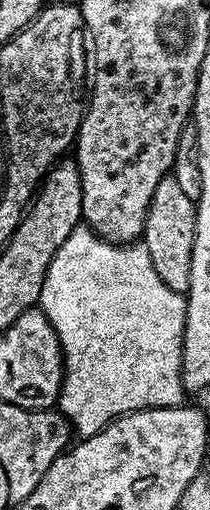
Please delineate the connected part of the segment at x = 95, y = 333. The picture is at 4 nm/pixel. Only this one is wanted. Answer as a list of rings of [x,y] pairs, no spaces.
[[[79,226],[64,238],[64,246],[56,250],[52,262],[48,266],[48,274],[44,278],[42,313],[48,318],[52,330],[58,335],[58,345],[62,348],[62,387],[58,390],[57,411],[66,417],[71,429],[79,437],[85,438],[96,434],[106,424],[111,424],[118,416],[123,416],[145,408],[176,408],[183,403],[184,389],[182,386],[182,335],[186,325],[186,296],[176,290],[168,290],[164,286],[160,274],[152,266],[152,258],[148,258],[148,250],[141,242],[114,244],[111,240],[101,240],[91,228]]]

